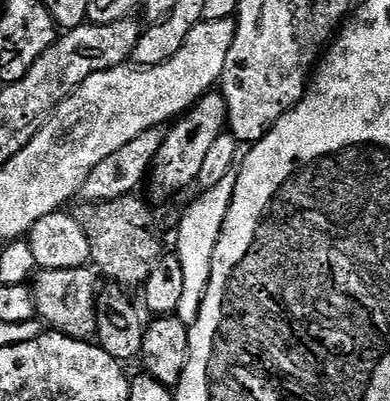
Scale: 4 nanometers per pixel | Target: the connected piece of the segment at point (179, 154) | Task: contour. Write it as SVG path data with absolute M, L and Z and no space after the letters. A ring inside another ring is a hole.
M211 90L201 96L197 104L165 133L163 144L158 153L154 155L152 165L152 180L154 176L156 195L170 196L173 192L178 192L181 188L188 187L190 183L193 185L197 181L208 150L215 145L216 138L220 138L222 133L227 131L227 118L226 99L222 97L221 91Z

